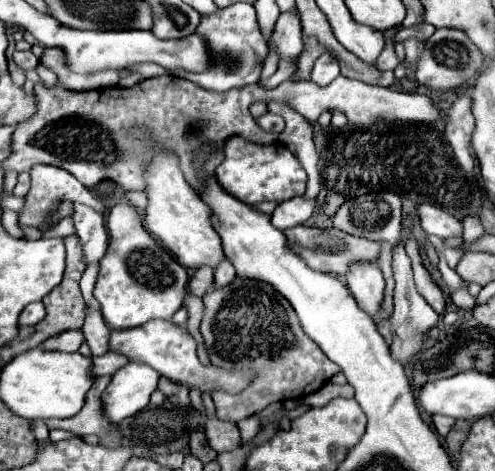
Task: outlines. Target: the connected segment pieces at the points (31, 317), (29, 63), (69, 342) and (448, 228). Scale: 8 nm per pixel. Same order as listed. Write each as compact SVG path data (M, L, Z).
M32 302L32 304L28 304L28 306L22 310L22 314L20 314L20 318L18 318L18 324L20 324L20 326L34 326L34 324L38 324L44 316L46 316L44 304L42 304L42 302Z
M30 50L28 52L14 52L14 62L22 70L32 70L32 68L36 68L38 58Z
M66 330L66 332L62 332L58 336L52 336L46 342L42 342L42 348L60 350L60 352L78 352L82 342L84 342L82 330Z
M418 204L418 216L426 234L436 234L442 240L462 234L462 222L442 208L432 204Z

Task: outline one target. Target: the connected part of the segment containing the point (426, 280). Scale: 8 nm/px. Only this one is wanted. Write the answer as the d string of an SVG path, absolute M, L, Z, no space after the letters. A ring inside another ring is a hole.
M408 236L406 240L406 254L410 256L412 260L412 270L414 270L414 282L416 282L416 288L420 292L420 296L438 312L438 314L444 314L444 308L446 308L446 298L440 290L440 286L436 282L432 282L430 274L426 272L426 268L422 266L422 258L420 258L420 252L418 252L418 244L412 236Z

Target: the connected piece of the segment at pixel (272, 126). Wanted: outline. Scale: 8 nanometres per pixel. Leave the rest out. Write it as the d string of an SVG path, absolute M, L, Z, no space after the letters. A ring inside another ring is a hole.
M264 114L264 116L260 116L258 118L258 124L266 130L266 132L282 132L284 130L284 120L282 120L282 116L276 116L276 114Z

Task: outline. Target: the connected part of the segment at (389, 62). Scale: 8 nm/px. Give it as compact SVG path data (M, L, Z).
M388 42L386 48L382 50L382 54L378 56L375 66L381 71L393 71L399 63L396 54L394 54L394 46Z

